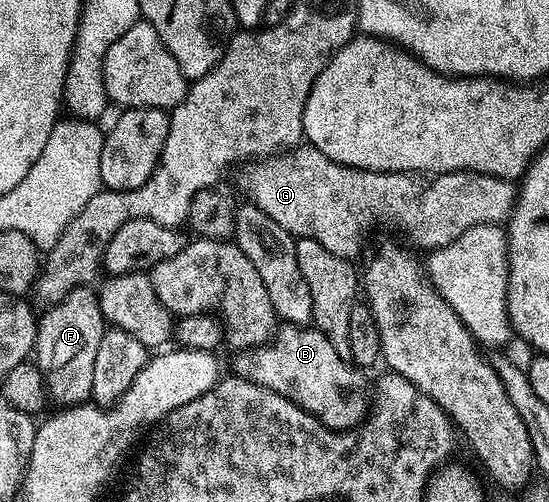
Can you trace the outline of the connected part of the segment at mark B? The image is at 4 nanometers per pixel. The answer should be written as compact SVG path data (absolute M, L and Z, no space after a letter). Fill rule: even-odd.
M284 324L265 345L241 349L233 360L235 377L245 378L262 388L270 388L298 404L332 430L351 430L364 421L370 409L370 386L364 383L359 369L334 352L315 325Z

